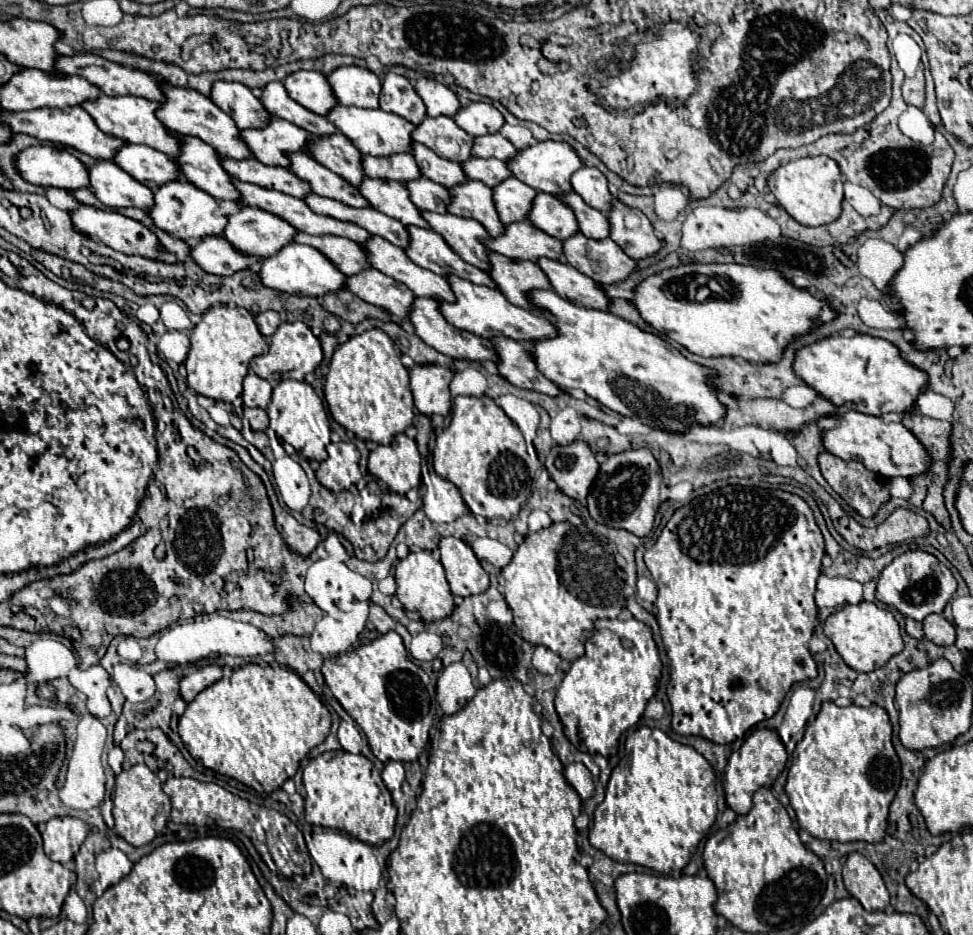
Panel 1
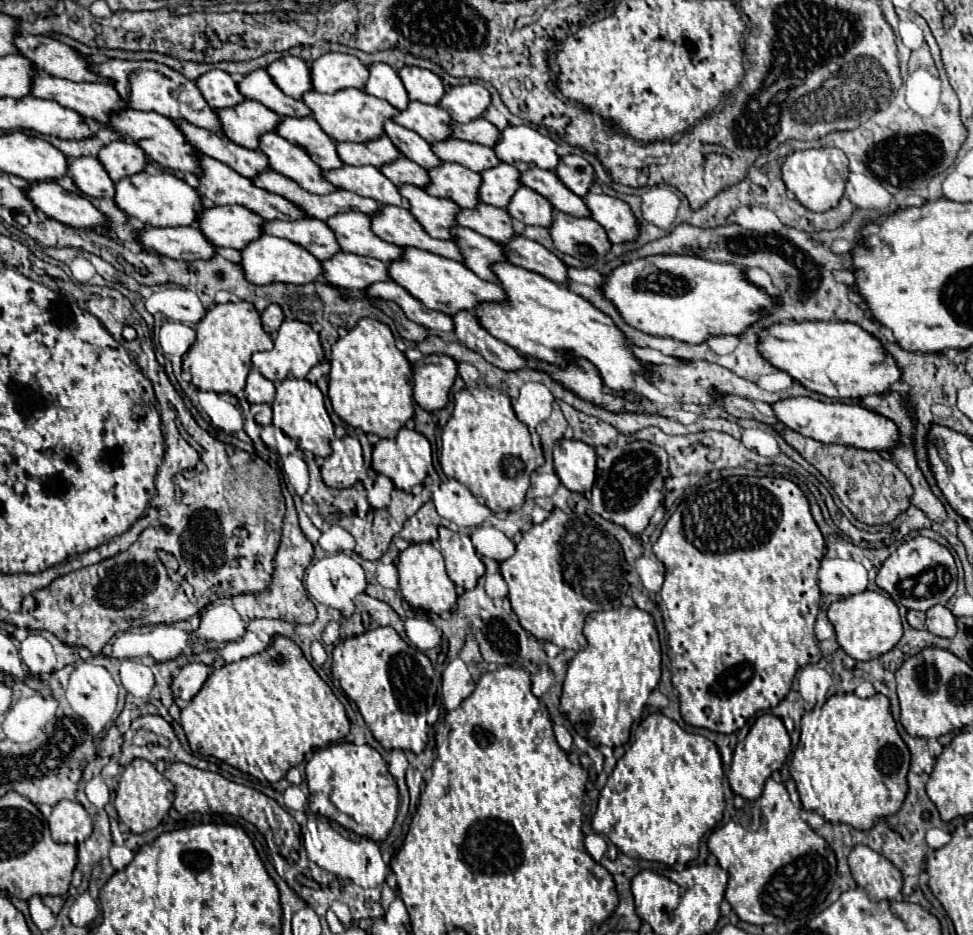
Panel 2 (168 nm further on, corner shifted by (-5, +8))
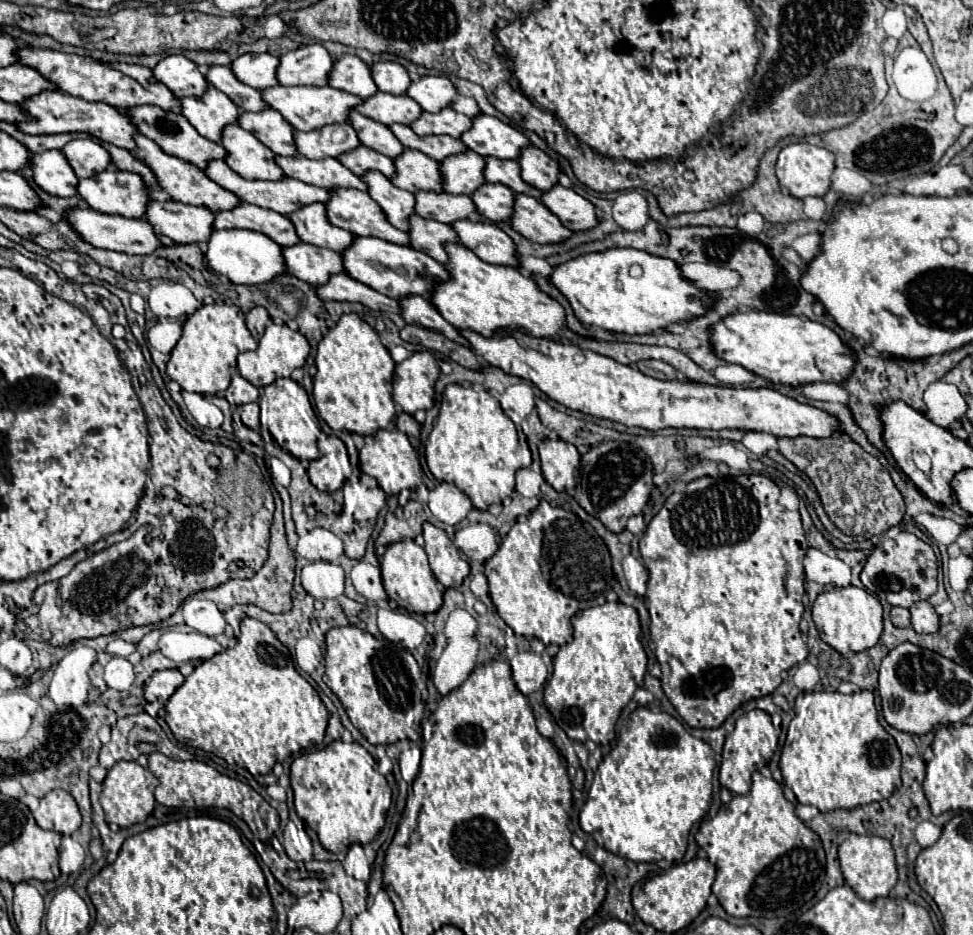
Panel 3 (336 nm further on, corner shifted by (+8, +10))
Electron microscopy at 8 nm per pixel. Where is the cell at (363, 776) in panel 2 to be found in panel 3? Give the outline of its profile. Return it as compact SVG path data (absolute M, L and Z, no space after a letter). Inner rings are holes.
M333 741L327 747L305 753L291 763L291 789L295 795L295 811L297 815L317 833L321 845L329 853L341 853L349 845L371 843L381 827L385 825L385 815L391 805L391 787L387 785L385 777L377 771L377 761L369 755L365 747L359 743L343 743Z

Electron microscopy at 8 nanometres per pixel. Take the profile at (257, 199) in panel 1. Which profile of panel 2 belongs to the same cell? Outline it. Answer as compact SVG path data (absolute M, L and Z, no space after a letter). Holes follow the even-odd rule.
M200 155L202 157L202 169L206 169L206 177L200 177L200 187L198 187L198 193L208 199L208 201L214 201L214 205L244 205L248 207L250 211L258 213L260 217L264 217L266 221L272 221L272 219L282 219L282 221L296 221L296 219L306 219L308 215L304 213L304 209L300 209L296 203L288 201L286 197L278 195L278 193L272 193L272 191L266 191L266 189L260 189L256 187L250 179L242 177L240 173L236 173L234 169L230 169L228 165L222 165L220 161L214 161L212 157L206 157L206 155Z

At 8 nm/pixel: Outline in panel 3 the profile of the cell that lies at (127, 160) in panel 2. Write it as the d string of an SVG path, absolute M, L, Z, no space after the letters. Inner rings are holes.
M73 139L61 149L61 153L77 177L97 175L111 163L109 153L91 139Z

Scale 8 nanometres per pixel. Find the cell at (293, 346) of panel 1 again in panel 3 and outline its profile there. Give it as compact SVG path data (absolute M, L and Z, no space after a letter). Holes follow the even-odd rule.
M271 323L271 325L265 327L265 333L263 333L263 337L259 341L259 347L255 351L239 353L237 369L255 387L265 387L279 377L291 377L293 369L305 365L305 361L309 357L309 351L311 351L311 347L299 331L291 331L287 325Z

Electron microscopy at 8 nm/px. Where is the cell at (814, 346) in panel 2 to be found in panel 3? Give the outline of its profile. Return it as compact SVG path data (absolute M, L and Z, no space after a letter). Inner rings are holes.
M733 311L709 329L711 351L727 361L745 367L747 371L783 385L805 385L817 381L845 379L853 367L853 351L823 323L807 317L777 315L767 311Z

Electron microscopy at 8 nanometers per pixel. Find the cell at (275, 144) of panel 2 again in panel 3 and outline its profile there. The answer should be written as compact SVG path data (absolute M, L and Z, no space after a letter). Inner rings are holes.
M237 123L233 125L225 125L221 131L221 145L225 147L227 155L225 155L225 163L239 173L245 179L283 179L283 171L273 163L275 153L269 151L263 143L257 143L257 139L253 139L253 135L249 135L249 131L237 127Z

